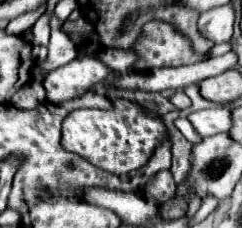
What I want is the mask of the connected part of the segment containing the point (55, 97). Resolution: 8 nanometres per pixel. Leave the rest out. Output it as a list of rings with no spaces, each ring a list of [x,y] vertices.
[[[90,42],[86,44],[82,58],[52,70],[44,80],[46,102],[60,104],[62,100],[74,100],[74,96],[82,96],[82,92],[104,80],[112,72],[112,68],[96,56],[100,48],[100,44]]]

